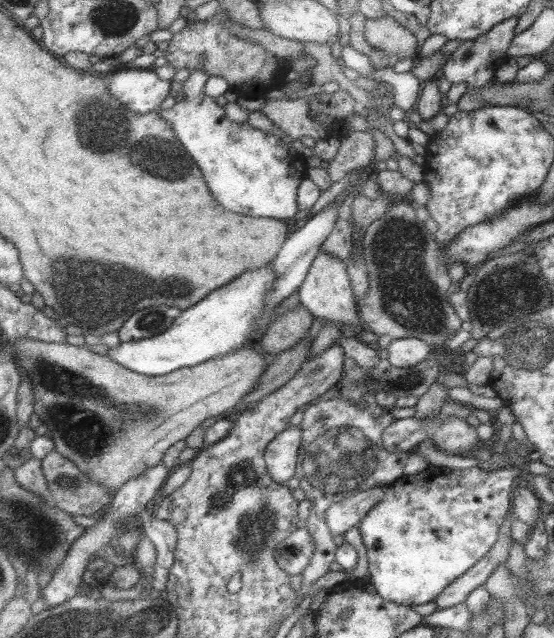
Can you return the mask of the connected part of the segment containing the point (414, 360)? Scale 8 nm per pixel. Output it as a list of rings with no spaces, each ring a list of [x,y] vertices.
[[[403,337],[391,340],[386,347],[388,362],[397,368],[407,368],[421,362],[431,350],[430,346],[415,337]]]

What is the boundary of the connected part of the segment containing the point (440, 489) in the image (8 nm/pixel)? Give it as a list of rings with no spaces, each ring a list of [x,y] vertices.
[[[513,465],[507,468],[491,470],[481,470],[478,466],[473,468],[451,468],[449,466],[430,466],[416,474],[402,475],[393,484],[387,485],[386,493],[383,498],[376,502],[367,514],[360,520],[357,525],[358,531],[362,538],[362,543],[366,546],[366,558],[368,562],[369,583],[373,585],[377,595],[385,601],[396,603],[405,607],[413,607],[420,604],[431,602],[439,592],[455,578],[461,576],[466,570],[469,570],[475,562],[481,560],[485,553],[495,544],[498,537],[498,528],[506,518],[510,510],[510,497],[513,488],[516,485],[516,478],[519,472],[523,472],[520,466]]]

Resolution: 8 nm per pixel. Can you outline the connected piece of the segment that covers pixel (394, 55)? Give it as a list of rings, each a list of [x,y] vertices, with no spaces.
[[[388,15],[377,20],[365,19],[364,39],[371,48],[383,50],[391,63],[407,56],[416,58],[419,50],[411,29],[400,26]]]

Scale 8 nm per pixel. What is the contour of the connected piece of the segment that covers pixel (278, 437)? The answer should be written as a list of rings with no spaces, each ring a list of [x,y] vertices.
[[[300,424],[288,426],[276,434],[264,448],[264,463],[275,482],[283,484],[296,473],[301,435]]]

